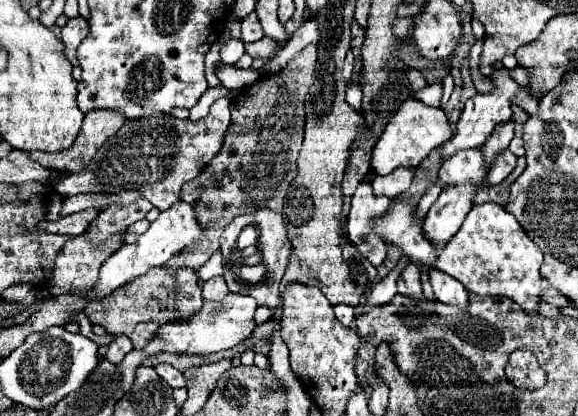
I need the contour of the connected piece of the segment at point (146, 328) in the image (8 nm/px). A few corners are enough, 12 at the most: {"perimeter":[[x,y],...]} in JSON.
{"perimeter":[[165,268],[85,308],[135,350],[203,308],[197,274]]}

